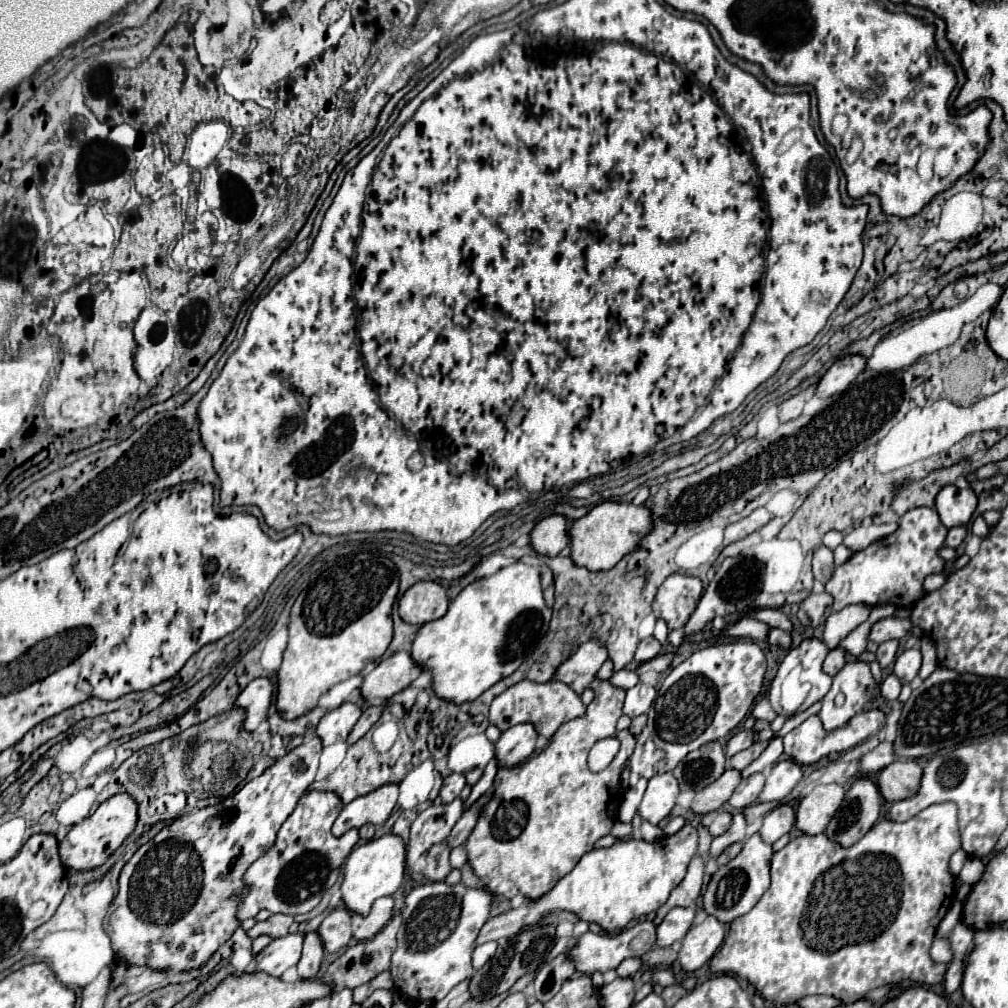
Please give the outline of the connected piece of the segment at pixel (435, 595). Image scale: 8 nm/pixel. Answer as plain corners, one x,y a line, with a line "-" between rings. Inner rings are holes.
433,581
415,583
399,601
399,615
405,623
423,625
441,619
447,613
449,599
445,589

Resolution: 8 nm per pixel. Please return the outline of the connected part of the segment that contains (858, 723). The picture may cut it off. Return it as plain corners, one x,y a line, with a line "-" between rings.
873,709
873,711
861,711
859,715
855,715
845,727
841,729
835,729
835,731
825,731
823,725
821,725
821,719
817,715
809,717
807,721
803,721
799,727
795,727
793,731
789,731
785,737
783,737
783,745
785,745
785,755
791,757
795,763
799,765
811,765
811,763
817,763
821,757
827,757
831,753
841,753
841,751
847,751
855,745
859,745
861,741
865,741
873,731
877,731
879,725
883,725
885,721
885,715
879,711
879,709

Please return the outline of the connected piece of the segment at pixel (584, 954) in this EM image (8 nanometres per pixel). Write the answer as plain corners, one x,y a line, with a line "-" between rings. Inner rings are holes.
639,921
633,927
627,927
621,935
617,937
607,937
607,935
597,935
587,931
583,937
579,937
577,947
571,949
571,959
575,961
575,967
579,973
585,975
593,975
595,971
609,971
609,969
617,969
617,965
629,957
641,957
645,955
651,947
655,945
655,925
651,921

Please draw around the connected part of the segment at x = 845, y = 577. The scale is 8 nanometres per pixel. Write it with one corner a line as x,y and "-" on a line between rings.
917,507
907,511
895,533
891,533
889,537
883,537
879,541
875,541
873,545
869,545
865,551
853,553
843,565
839,565
831,577
831,581
825,585
825,591
833,595
833,609
841,611
847,605
853,603
863,603
867,607
875,607
875,605
895,605
895,607
905,607
911,609
923,595
923,581
927,575
933,573
943,573
945,569
945,561
939,557
939,549
943,549
943,541
945,541
945,533
947,529
941,525
939,515
935,509
931,507

